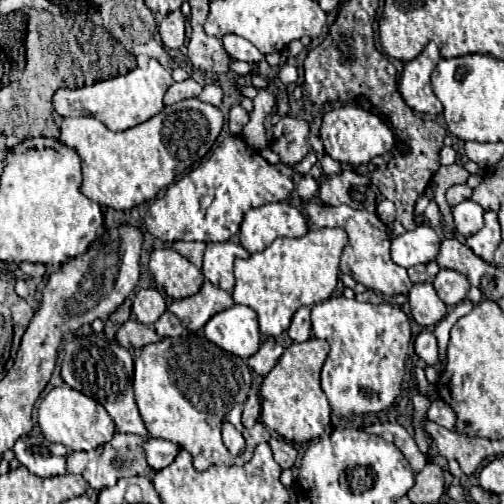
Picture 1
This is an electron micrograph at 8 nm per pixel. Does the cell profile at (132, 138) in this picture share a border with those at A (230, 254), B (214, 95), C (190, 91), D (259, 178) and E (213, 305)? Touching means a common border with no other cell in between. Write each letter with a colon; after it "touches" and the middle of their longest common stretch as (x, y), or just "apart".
A: apart
B: touches (207, 102)
C: touches (180, 100)
D: touches (185, 172)
E: apart

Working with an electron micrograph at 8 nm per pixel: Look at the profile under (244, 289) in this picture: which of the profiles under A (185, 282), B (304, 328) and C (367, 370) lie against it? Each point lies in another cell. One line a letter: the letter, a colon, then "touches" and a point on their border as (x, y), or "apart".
A: apart
B: touches (294, 313)
C: touches (320, 302)

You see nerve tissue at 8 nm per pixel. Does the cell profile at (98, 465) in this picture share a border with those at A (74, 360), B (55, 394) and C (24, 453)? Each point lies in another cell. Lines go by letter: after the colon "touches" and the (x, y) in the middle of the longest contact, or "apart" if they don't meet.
A: touches (131, 433)
B: touches (96, 447)
C: touches (65, 461)

